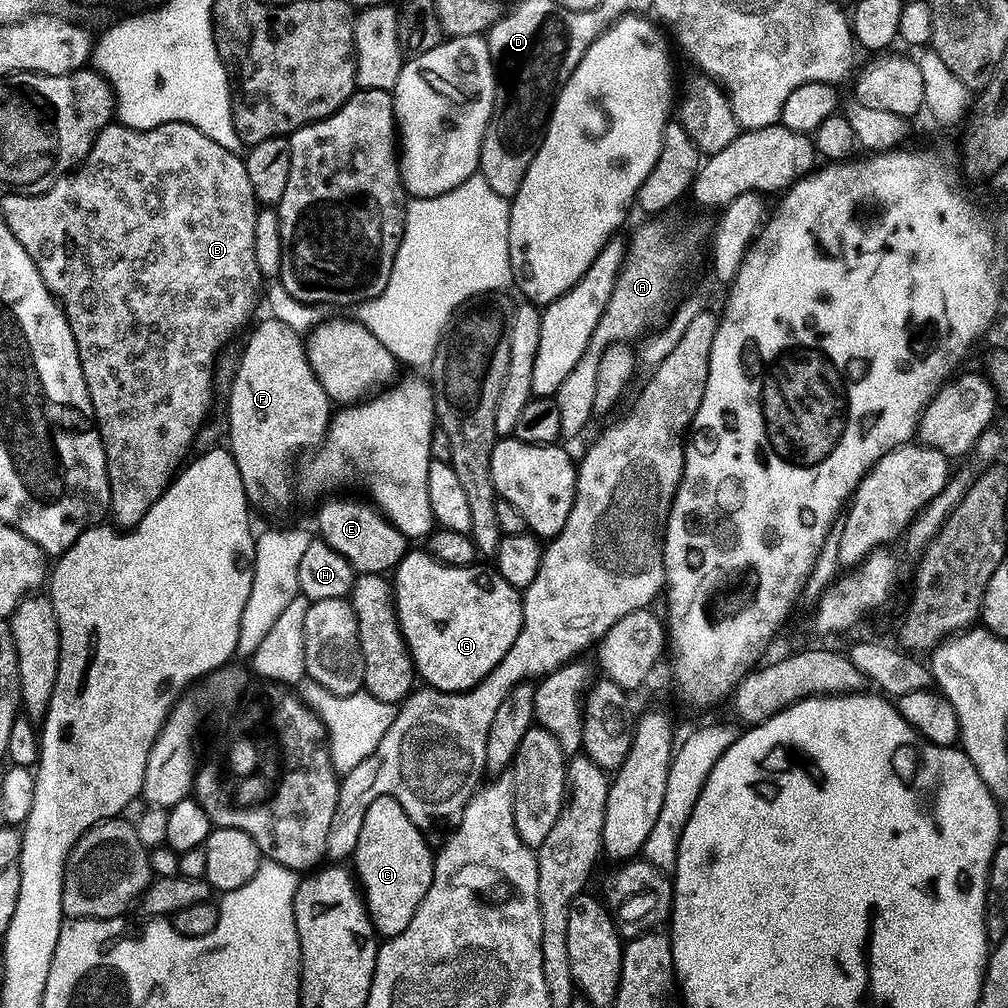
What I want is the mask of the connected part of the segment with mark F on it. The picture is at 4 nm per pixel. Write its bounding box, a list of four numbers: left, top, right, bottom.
[226,319,334,512]

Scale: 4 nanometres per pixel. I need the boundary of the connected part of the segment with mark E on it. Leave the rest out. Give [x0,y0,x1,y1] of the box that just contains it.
[316,494,410,574]

